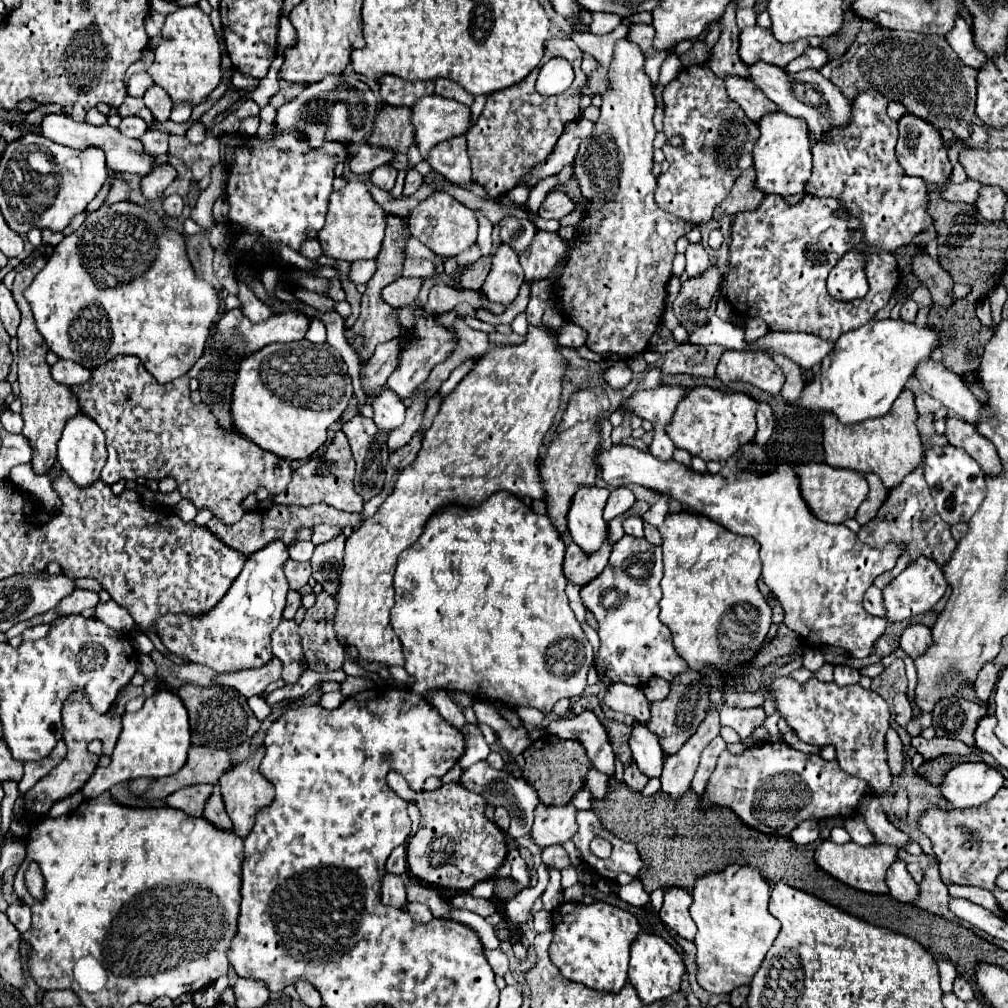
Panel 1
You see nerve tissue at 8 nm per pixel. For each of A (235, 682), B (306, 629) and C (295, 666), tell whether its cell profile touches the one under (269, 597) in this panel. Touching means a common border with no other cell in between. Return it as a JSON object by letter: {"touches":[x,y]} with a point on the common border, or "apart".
{"A":{"touches":[248,668]},"B":"apart","C":{"touches":[271,639]}}

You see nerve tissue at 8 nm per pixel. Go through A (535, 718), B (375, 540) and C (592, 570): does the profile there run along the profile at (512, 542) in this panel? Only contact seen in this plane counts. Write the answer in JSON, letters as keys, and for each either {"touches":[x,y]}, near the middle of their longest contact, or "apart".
{"A":{"touches":[532,707]},"B":{"touches":[413,543]},"C":{"touches":[561,564]}}

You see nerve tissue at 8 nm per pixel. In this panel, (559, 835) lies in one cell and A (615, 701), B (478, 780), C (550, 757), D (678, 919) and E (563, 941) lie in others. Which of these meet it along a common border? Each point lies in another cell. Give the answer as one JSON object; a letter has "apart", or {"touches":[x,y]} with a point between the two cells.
{"A":"apart","B":{"touches":[533,818]},"C":{"touches":[555,805]},"D":"apart","E":"apart"}

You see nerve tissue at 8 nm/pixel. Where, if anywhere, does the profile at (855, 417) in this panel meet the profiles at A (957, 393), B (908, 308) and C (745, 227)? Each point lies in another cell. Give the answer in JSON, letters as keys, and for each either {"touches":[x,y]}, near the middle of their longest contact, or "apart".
{"A":{"touches":[917,363]},"B":{"touches":[906,321]},"C":{"touches":[853,329]}}

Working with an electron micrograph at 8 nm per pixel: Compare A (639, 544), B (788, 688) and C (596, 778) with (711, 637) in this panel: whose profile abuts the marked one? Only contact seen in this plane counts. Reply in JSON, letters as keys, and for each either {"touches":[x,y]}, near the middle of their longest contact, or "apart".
{"A":{"touches":[659,611]},"B":"apart","C":"apart"}

